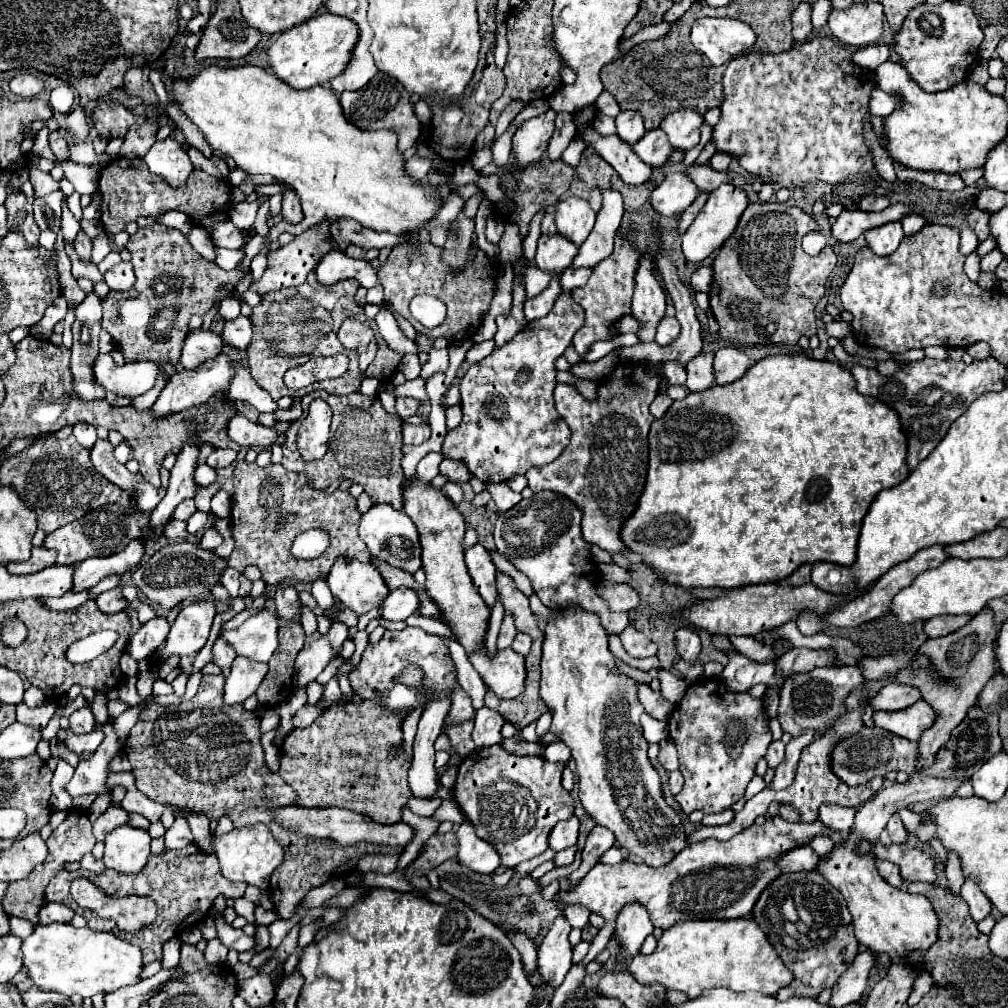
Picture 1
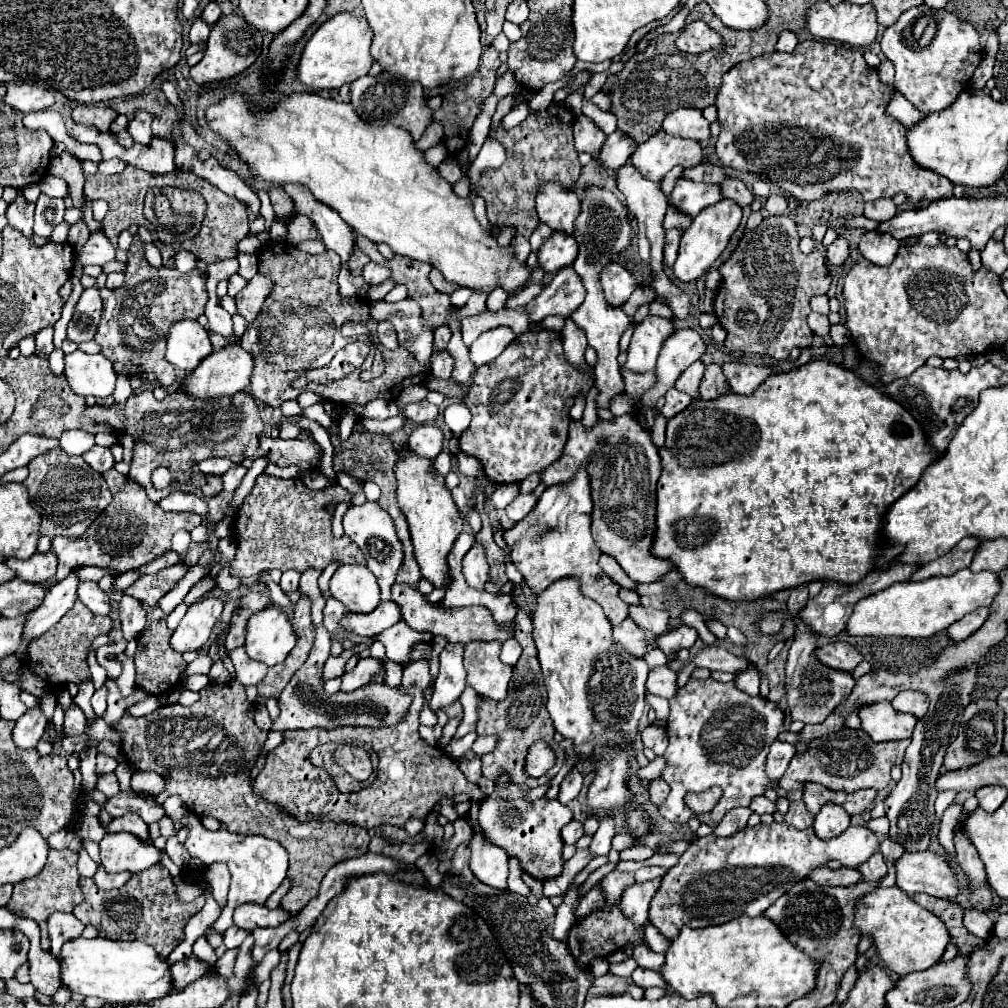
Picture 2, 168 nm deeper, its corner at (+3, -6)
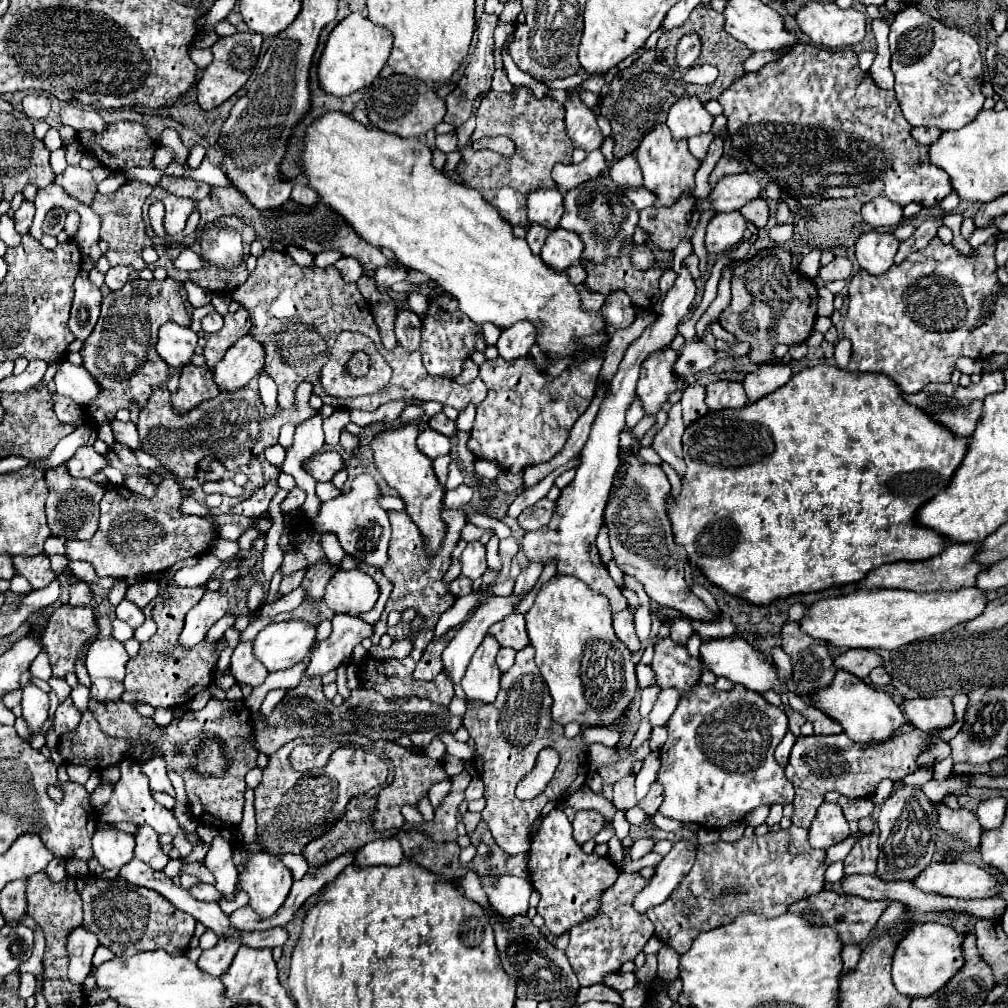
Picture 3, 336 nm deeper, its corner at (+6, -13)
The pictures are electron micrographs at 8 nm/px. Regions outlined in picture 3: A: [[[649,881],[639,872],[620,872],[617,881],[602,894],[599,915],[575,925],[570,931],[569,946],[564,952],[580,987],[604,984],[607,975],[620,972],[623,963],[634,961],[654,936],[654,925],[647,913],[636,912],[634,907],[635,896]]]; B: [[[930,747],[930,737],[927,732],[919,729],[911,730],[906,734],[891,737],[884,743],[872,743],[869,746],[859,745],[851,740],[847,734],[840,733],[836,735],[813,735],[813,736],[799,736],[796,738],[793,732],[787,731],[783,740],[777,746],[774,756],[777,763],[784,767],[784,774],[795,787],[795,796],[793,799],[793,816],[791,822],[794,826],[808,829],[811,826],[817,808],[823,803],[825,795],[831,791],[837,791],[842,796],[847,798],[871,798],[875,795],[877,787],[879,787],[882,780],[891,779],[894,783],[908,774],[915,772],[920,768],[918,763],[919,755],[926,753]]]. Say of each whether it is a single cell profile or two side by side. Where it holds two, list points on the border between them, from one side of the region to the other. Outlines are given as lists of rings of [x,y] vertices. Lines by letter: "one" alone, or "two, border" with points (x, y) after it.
A: one
B: two, border (797, 738), (790, 749), (785, 767)

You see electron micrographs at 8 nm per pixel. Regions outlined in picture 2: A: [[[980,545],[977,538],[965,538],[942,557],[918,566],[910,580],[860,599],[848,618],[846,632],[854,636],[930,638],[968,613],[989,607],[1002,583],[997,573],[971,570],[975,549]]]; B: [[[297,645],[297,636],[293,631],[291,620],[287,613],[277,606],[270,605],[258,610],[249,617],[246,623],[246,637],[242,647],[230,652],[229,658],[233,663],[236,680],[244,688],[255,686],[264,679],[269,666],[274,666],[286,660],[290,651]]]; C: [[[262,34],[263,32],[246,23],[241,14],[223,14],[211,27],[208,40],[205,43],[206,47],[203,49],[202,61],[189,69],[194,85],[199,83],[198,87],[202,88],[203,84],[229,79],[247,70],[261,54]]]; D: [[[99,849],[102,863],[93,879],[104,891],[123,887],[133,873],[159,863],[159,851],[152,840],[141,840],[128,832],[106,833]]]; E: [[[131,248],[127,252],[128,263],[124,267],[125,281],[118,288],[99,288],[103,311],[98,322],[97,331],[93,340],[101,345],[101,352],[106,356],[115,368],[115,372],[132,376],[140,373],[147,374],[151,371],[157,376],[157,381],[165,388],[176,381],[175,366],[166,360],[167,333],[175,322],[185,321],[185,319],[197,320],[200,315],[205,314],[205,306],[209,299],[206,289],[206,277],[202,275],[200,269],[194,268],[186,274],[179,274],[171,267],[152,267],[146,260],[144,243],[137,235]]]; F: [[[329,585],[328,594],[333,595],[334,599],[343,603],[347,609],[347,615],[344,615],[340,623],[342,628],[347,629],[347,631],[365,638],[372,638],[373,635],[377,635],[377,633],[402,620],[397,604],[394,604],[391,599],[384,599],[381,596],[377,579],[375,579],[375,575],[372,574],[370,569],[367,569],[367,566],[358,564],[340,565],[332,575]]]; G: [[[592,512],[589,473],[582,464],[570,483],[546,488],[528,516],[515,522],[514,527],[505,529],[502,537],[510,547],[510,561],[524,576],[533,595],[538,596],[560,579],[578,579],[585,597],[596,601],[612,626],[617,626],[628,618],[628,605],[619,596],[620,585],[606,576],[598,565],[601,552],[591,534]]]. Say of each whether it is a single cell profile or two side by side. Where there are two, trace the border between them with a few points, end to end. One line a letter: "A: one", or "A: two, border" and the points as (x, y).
A: two, border (969, 567), (961, 568), (952, 574), (929, 576), (919, 581), (908, 580)
B: two, border (243, 645), (245, 652), (252, 659), (265, 663), (268, 666)
C: one
D: two, border (101, 863), (101, 866), (106, 871), (129, 871), (132, 873)
E: one
F: two, border (382, 597), (370, 612), (347, 612)
G: one

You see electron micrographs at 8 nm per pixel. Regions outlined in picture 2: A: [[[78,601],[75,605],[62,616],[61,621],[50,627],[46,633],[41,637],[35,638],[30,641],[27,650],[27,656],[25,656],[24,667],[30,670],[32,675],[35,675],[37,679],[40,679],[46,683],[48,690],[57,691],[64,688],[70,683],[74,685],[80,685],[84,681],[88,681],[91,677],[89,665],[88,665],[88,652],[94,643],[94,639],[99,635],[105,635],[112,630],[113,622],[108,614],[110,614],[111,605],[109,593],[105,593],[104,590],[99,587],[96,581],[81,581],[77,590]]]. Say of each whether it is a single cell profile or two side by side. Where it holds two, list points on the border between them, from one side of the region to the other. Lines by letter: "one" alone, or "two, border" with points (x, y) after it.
A: two, border (78, 600), (94, 613), (107, 616)

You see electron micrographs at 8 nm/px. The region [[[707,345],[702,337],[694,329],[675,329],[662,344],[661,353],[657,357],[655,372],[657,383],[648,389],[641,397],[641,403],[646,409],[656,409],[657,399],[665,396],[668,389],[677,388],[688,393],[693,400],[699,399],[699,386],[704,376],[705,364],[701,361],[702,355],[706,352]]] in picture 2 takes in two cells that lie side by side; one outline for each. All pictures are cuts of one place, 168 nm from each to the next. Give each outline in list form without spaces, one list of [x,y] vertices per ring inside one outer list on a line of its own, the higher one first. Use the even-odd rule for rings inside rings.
[[[675,329],[662,344],[661,353],[657,357],[655,372],[657,383],[641,397],[646,409],[656,409],[657,399],[665,396],[668,389],[675,388],[675,381],[681,377],[691,363],[701,359],[707,345],[694,329]]]
[[[697,359],[681,373],[681,377],[678,377],[678,380],[675,381],[675,388],[688,393],[693,397],[693,400],[699,399],[699,386],[701,385],[704,371],[705,364],[701,359]]]

